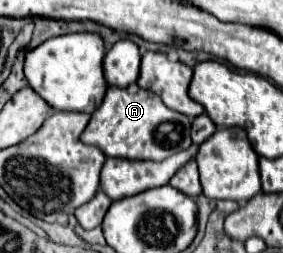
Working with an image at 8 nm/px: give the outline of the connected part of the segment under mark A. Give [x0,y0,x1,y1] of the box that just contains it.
[82,83,192,161]

